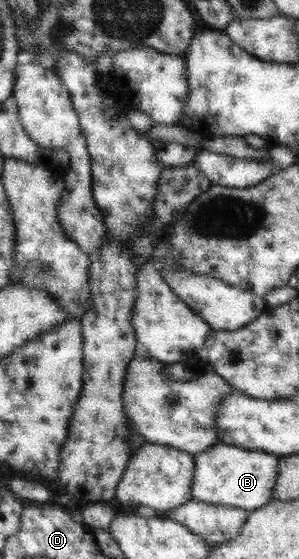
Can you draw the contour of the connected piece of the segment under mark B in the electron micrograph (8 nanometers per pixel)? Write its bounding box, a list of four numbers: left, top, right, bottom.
[191,442,280,513]

